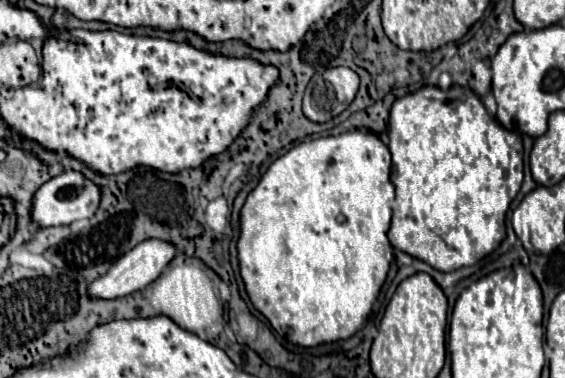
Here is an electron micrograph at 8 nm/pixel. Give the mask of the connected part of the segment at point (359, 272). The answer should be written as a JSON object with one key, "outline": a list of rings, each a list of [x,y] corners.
{"outline":[[[344,132],[338,136],[324,136],[310,142],[296,144],[290,152],[280,156],[268,172],[262,176],[258,186],[250,192],[244,202],[240,214],[240,240],[238,240],[238,260],[240,260],[240,274],[246,284],[246,292],[252,304],[270,320],[274,330],[282,330],[288,340],[300,346],[316,346],[324,342],[336,342],[350,338],[364,322],[364,318],[372,312],[372,304],[386,280],[388,266],[392,260],[392,244],[388,242],[388,228],[390,228],[390,208],[394,200],[394,186],[390,184],[390,150],[386,144],[372,132]]]}

